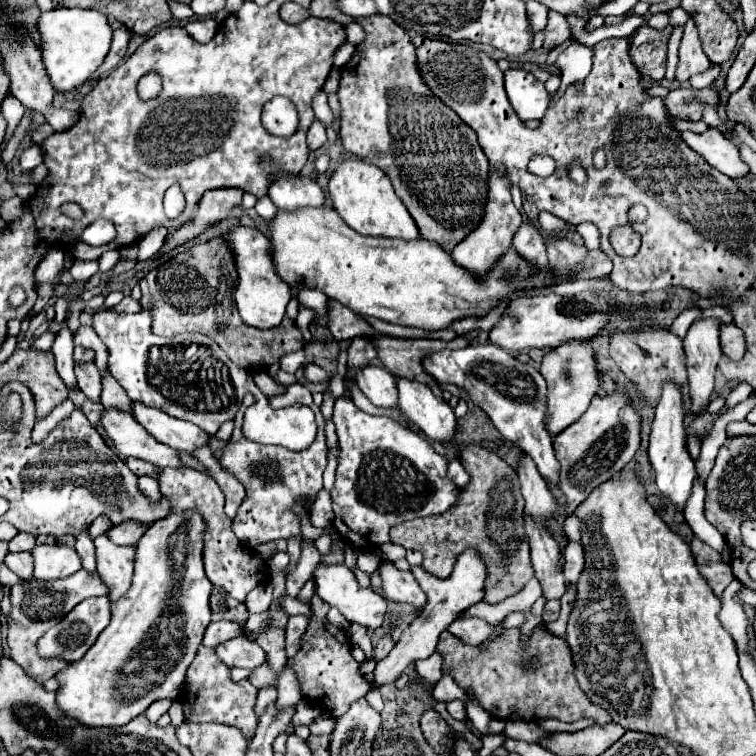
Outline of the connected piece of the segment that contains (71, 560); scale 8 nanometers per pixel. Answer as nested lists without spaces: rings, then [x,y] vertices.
[[[36,545],[32,555],[36,557],[34,577],[42,581],[62,579],[82,569],[82,559],[78,559],[76,549],[68,545]]]

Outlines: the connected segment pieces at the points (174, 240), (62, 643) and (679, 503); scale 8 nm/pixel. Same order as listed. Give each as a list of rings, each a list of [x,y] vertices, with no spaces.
[[[212,189],[212,191],[206,191],[202,201],[198,203],[198,211],[196,211],[194,219],[166,237],[166,243],[156,253],[156,257],[168,255],[174,247],[196,239],[198,235],[202,235],[212,225],[220,223],[222,219],[228,219],[230,211],[236,205],[242,203],[242,195],[244,193],[240,189]]]
[[[90,597],[78,603],[56,627],[52,627],[40,641],[38,641],[38,655],[40,657],[60,657],[64,661],[78,661],[84,657],[90,645],[94,645],[96,637],[102,629],[110,623],[110,599],[108,597]]]
[[[666,381],[662,387],[660,401],[656,405],[656,417],[652,421],[652,431],[650,431],[650,463],[656,473],[656,485],[662,491],[664,497],[668,497],[676,507],[682,511],[686,507],[686,501],[690,497],[692,481],[696,477],[696,467],[694,461],[690,459],[690,453],[686,451],[686,411],[682,407],[682,389],[676,387],[676,383]]]

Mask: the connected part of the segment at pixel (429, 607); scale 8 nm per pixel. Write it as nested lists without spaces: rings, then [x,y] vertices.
[[[466,549],[458,555],[458,559],[454,563],[454,571],[448,579],[432,577],[422,567],[414,567],[412,573],[414,573],[416,581],[420,583],[420,587],[424,589],[424,593],[428,595],[428,603],[424,605],[422,613],[410,623],[410,627],[404,629],[404,633],[402,633],[400,641],[394,645],[394,649],[382,661],[378,661],[376,671],[374,671],[374,679],[380,685],[394,683],[410,663],[416,663],[420,659],[428,659],[436,651],[438,635],[442,631],[446,631],[448,625],[454,619],[458,619],[462,615],[462,611],[466,611],[466,607],[472,607],[484,599],[486,563],[482,561],[482,557],[476,549]]]

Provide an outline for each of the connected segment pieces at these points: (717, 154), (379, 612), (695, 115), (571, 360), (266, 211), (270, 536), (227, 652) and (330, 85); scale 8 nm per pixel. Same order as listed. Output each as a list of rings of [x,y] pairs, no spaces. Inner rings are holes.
[[[708,129],[702,135],[682,131],[682,139],[720,173],[732,179],[746,177],[750,173],[750,167],[740,159],[738,149],[728,139],[724,139],[718,129]]]
[[[318,565],[316,571],[314,571],[314,579],[316,579],[316,593],[330,607],[336,607],[350,623],[358,623],[366,629],[382,627],[384,615],[386,615],[386,599],[382,595],[374,593],[370,587],[368,589],[358,587],[358,581],[356,581],[354,573],[346,565],[334,565],[334,567]]]
[[[682,85],[670,91],[664,97],[666,109],[676,119],[700,121],[702,119],[702,105],[710,105],[712,109],[718,107],[718,91],[714,85],[704,89],[692,89],[690,85]]]
[[[564,343],[564,345],[556,347],[554,351],[548,351],[548,355],[544,355],[540,373],[548,385],[546,427],[550,429],[552,435],[558,435],[588,409],[592,397],[598,391],[600,381],[598,381],[598,373],[596,373],[594,349],[590,343]]]
[[[264,196],[258,199],[256,205],[254,206],[254,209],[258,213],[258,215],[266,221],[272,220],[278,210],[268,196]]]
[[[294,383],[288,387],[284,395],[270,397],[270,407],[290,407],[290,405],[306,405],[316,413],[316,425],[318,435],[314,443],[306,451],[290,451],[276,445],[260,445],[252,443],[242,435],[242,415],[244,405],[236,413],[234,421],[234,435],[228,445],[224,445],[222,451],[218,451],[218,461],[238,477],[240,483],[246,487],[246,499],[244,499],[244,511],[238,511],[232,521],[232,531],[246,547],[256,547],[260,543],[276,541],[276,539],[290,539],[300,533],[300,521],[292,513],[292,505],[296,505],[298,497],[310,495],[316,497],[316,493],[322,489],[322,473],[326,467],[326,437],[324,437],[324,419],[320,413],[320,407],[312,403],[312,393],[308,387]]]
[[[246,635],[230,639],[218,645],[214,651],[230,667],[254,669],[266,661],[266,653],[260,649],[260,645],[256,641],[250,641]]]
[[[332,69],[328,79],[326,79],[326,85],[324,85],[324,93],[336,93],[338,91],[338,85],[340,85],[340,69]]]

